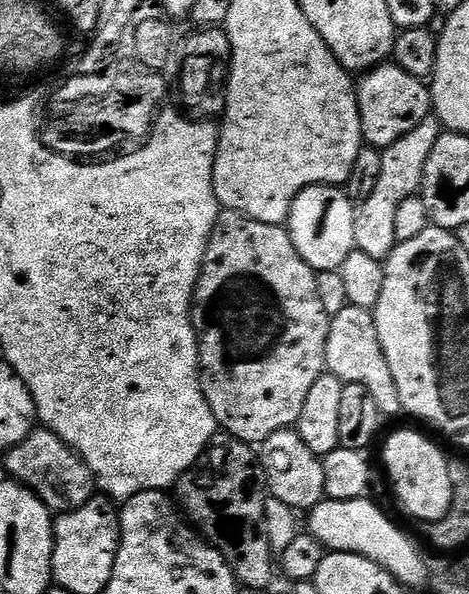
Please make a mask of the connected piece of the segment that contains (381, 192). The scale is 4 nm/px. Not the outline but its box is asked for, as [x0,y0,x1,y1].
[354,141,428,261]

